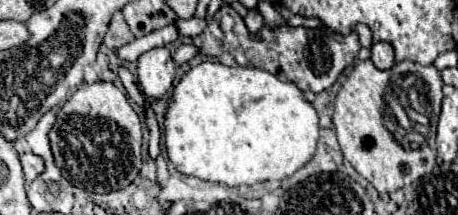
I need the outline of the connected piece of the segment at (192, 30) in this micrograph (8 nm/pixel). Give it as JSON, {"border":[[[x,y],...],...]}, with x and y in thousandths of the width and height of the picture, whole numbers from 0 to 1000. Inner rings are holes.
{"border":[[[421,79],[421,88],[408,88],[408,98],[404,88],[386,88],[382,116],[386,116],[386,144],[391,144],[395,172],[426,172],[452,126],[452,98]]]}

